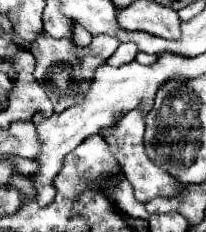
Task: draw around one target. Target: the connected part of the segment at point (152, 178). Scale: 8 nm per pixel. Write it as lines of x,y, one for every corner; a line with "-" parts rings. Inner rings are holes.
132,110
132,114
126,114
114,128
114,132
110,136
104,136
106,144
110,146
110,152
114,154
114,158
120,162
128,182
134,188
134,196
140,202
148,202
156,196
166,196
172,198
178,194
178,190
182,188
180,182
176,182
168,172
164,172
162,168
158,168
156,164
152,164
144,152
144,144
142,144
142,136
144,136
144,116
142,110

